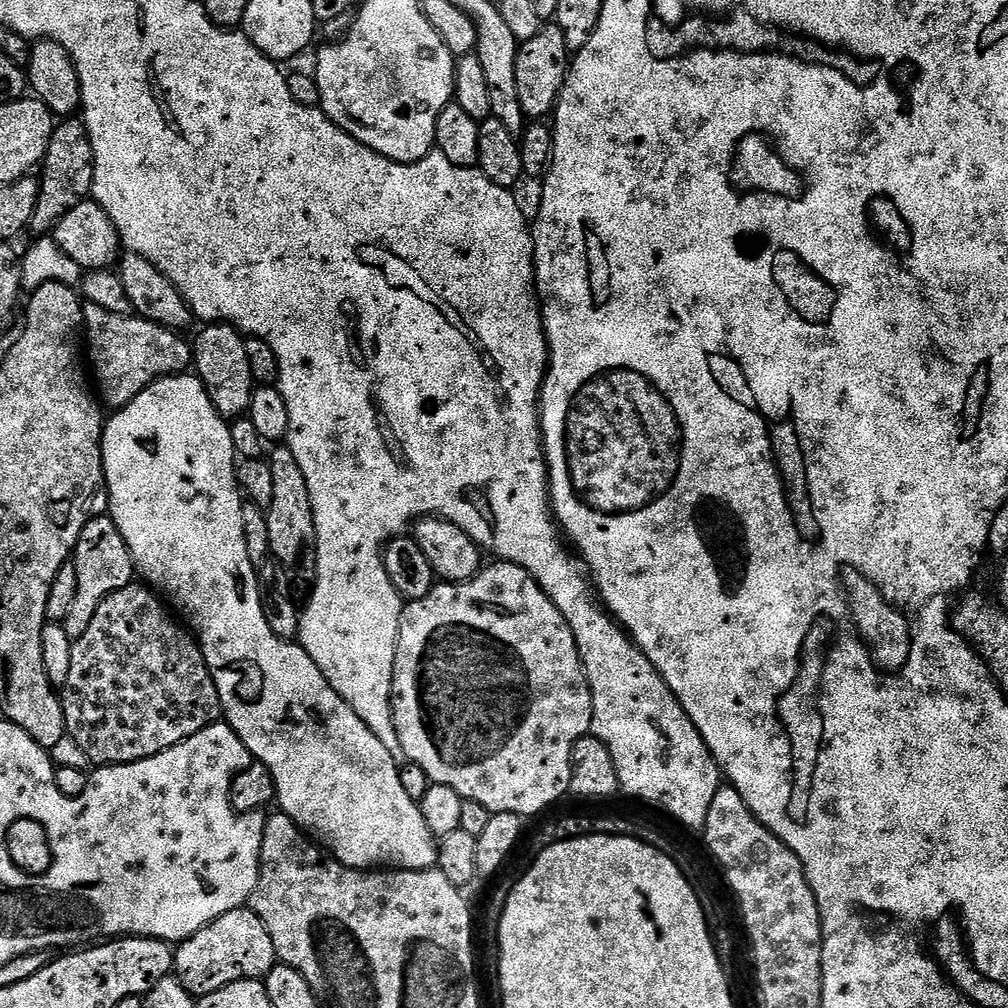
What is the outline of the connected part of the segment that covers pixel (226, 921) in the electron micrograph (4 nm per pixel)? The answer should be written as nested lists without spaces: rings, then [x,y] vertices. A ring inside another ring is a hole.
[[[248,906],[222,914],[222,918],[210,922],[190,938],[179,941],[174,948],[174,975],[194,998],[222,990],[222,986],[230,986],[239,980],[264,980],[277,963],[274,942],[266,926],[262,926],[262,918],[258,918],[258,914],[254,914]]]

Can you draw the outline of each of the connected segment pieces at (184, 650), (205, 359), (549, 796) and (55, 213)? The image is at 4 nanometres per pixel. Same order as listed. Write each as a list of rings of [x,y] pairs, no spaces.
[[[140,582],[130,583],[122,590],[107,596],[102,602],[102,606],[98,606],[94,618],[90,618],[90,626],[86,626],[86,634],[82,634],[72,641],[70,674],[67,675],[66,682],[62,687],[62,703],[64,705],[64,731],[67,739],[69,741],[73,740],[80,747],[81,754],[86,759],[93,760],[93,765],[96,766],[129,764],[130,762],[149,760],[154,758],[154,754],[162,754],[166,750],[170,750],[170,746],[178,746],[178,742],[206,730],[206,726],[217,723],[222,716],[218,690],[214,686],[214,678],[206,666],[204,655],[199,643],[194,639],[193,633],[169,611],[165,601],[151,587]]]
[[[208,322],[197,334],[192,344],[192,362],[195,375],[200,377],[208,397],[214,402],[220,415],[225,418],[240,418],[247,413],[254,381],[250,374],[250,362],[246,359],[245,337],[227,322]]]
[[[507,562],[492,563],[496,564],[489,568],[488,565],[481,567],[473,580],[461,584],[437,583],[426,598],[409,600],[403,605],[392,675],[394,730],[398,730],[398,742],[402,742],[405,761],[422,766],[431,783],[450,786],[463,800],[480,802],[490,813],[518,814],[522,818],[539,817],[556,804],[555,800],[560,802],[565,799],[566,788],[572,783],[572,751],[581,738],[592,730],[592,695],[576,639],[558,606],[554,606],[554,602],[526,570]]]
[[[64,118],[53,127],[50,146],[44,155],[38,179],[38,206],[32,215],[30,228],[31,231],[36,231],[36,234],[48,234],[63,216],[74,210],[74,206],[78,206],[92,195],[94,150],[88,127],[84,125],[83,119]]]

